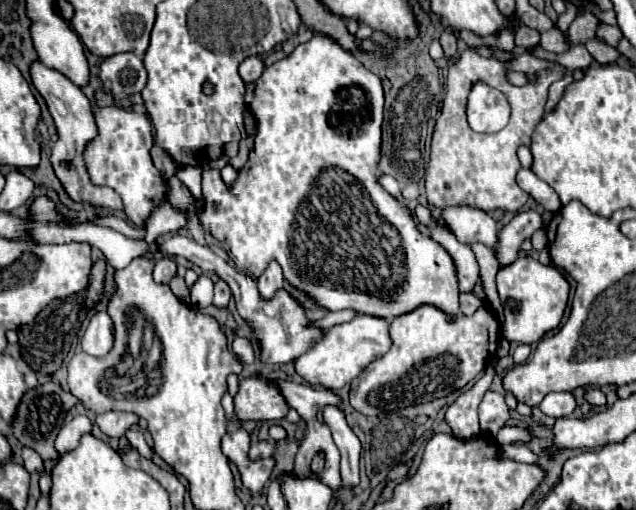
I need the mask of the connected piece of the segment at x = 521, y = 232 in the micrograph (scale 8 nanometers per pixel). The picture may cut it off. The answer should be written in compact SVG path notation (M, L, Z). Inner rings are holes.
M528 210L516 214L500 232L498 232L498 244L492 248L494 256L498 258L498 264L504 268L512 264L518 258L520 244L534 234L534 230L542 228L540 212Z

